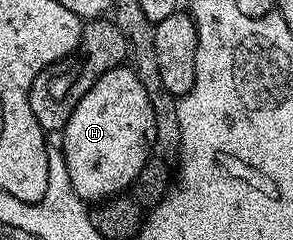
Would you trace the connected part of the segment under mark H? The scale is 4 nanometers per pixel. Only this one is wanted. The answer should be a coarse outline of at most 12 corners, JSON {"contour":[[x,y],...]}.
{"contour":[[133,70],[100,75],[60,140],[83,203],[125,194],[151,160]]}

